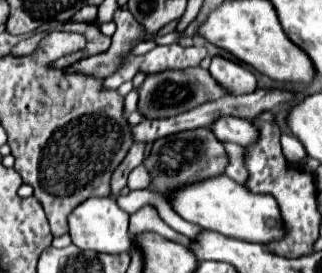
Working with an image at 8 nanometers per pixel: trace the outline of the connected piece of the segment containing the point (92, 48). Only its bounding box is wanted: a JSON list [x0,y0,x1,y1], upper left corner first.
[65,24,111,66]

